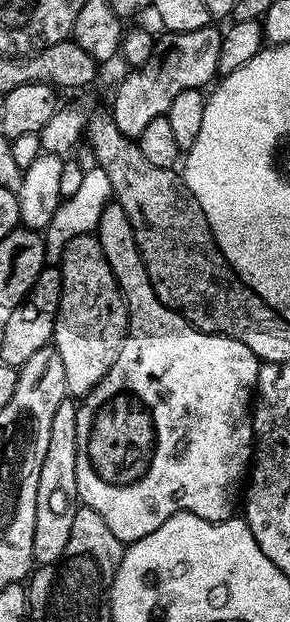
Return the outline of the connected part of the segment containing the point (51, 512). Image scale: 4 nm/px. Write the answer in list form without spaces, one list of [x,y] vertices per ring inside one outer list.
[[[67,397],[60,401],[52,417],[52,437],[48,437],[48,453],[40,469],[40,485],[36,489],[36,533],[32,537],[35,564],[55,563],[68,545],[72,533],[72,517],[80,506],[76,489],[76,413],[78,403]]]

